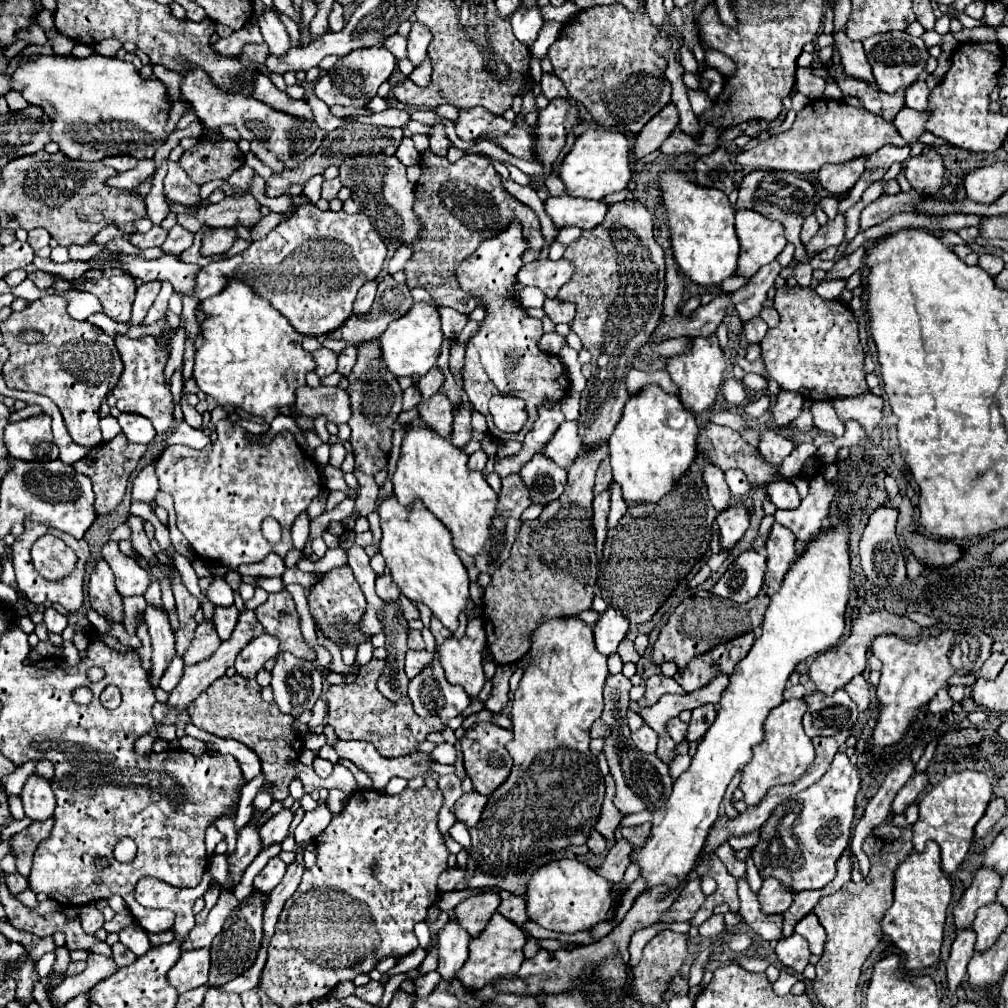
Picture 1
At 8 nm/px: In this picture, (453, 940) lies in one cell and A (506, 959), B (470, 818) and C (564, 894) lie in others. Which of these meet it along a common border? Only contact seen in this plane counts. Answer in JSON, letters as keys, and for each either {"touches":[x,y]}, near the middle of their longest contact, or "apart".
{"A":{"touches":[466,959]},"B":"apart","C":"apart"}

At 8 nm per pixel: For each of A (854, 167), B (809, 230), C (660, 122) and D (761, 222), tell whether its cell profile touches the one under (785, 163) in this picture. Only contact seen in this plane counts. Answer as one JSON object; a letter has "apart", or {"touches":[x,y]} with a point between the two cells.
{"A":{"touches":[841,162]},"B":"apart","C":"apart","D":"apart"}

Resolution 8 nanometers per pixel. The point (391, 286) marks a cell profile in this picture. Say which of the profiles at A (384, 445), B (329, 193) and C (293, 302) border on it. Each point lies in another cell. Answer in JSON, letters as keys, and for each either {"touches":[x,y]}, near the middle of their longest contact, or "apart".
{"A":{"touches":[367,341]},"B":"apart","C":{"touches":[337,327]}}

